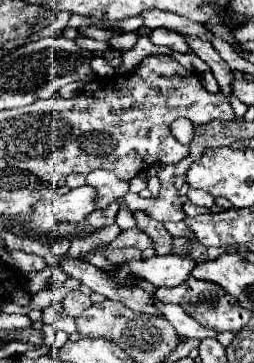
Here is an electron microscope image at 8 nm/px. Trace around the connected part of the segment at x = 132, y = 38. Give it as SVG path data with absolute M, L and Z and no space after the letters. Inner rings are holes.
M135 32L123 33L111 37L108 41L114 49L120 51L126 51L132 49L138 40L138 36Z

